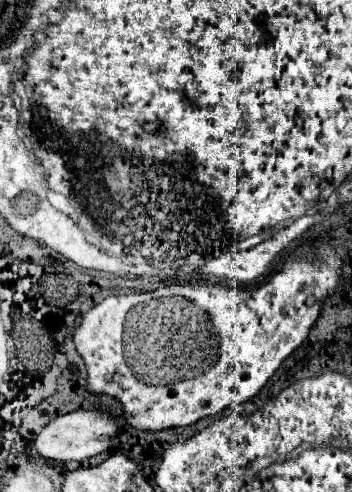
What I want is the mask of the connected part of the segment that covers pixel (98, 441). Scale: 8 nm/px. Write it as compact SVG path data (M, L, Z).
M78 408L74 412L68 412L64 416L58 416L52 420L38 436L36 436L36 448L40 456L70 462L70 460L86 460L92 458L112 446L114 436L118 434L118 422L108 410L84 410Z

